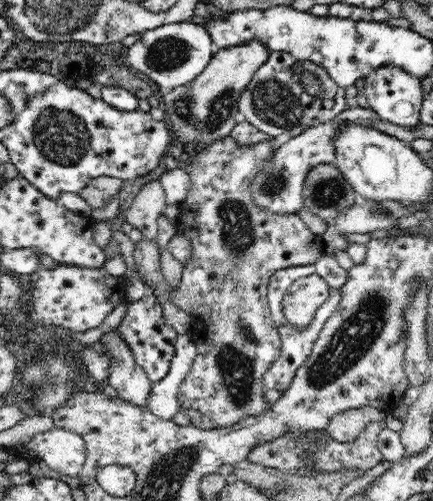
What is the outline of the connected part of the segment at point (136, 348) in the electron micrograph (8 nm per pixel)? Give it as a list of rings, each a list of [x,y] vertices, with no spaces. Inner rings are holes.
[[[149,290],[141,300],[130,300],[130,303],[127,307],[127,314],[113,331],[118,332],[118,336],[122,337],[126,346],[130,348],[135,361],[144,369],[152,382],[164,380],[175,355],[178,334],[171,325],[167,324],[161,305]]]

